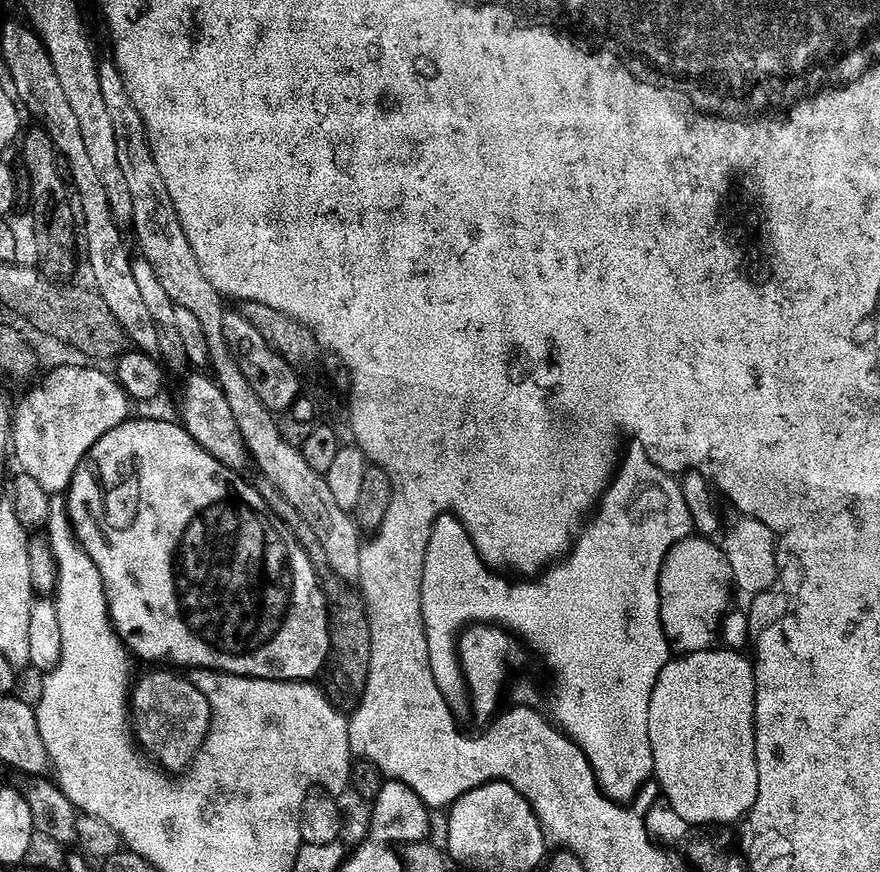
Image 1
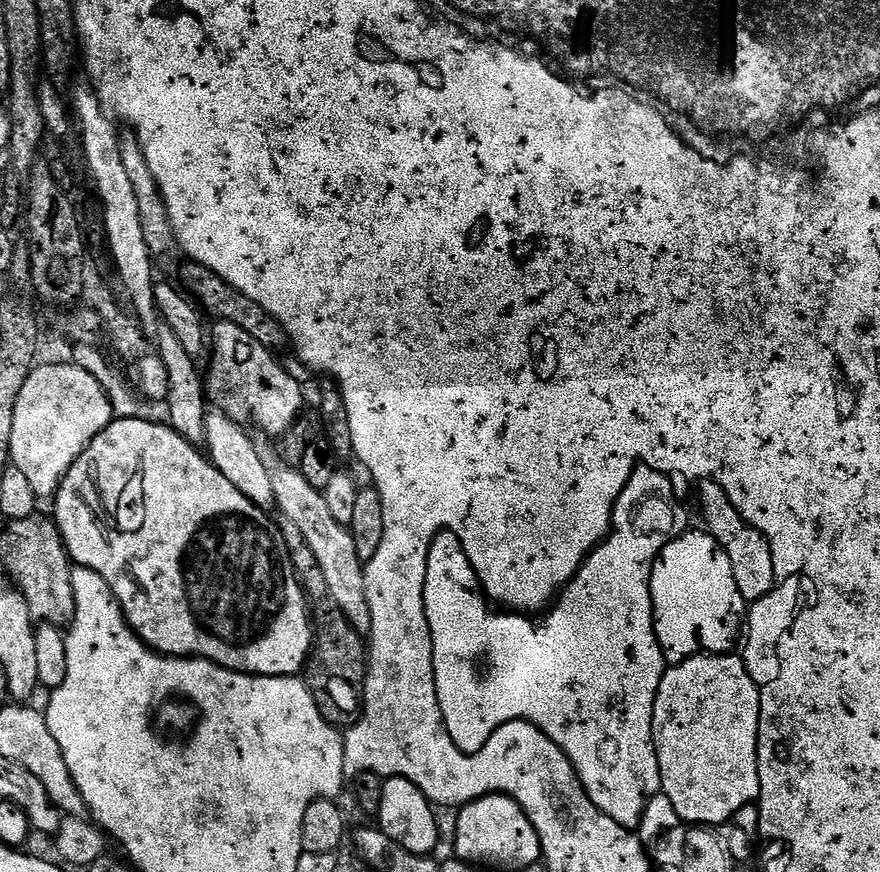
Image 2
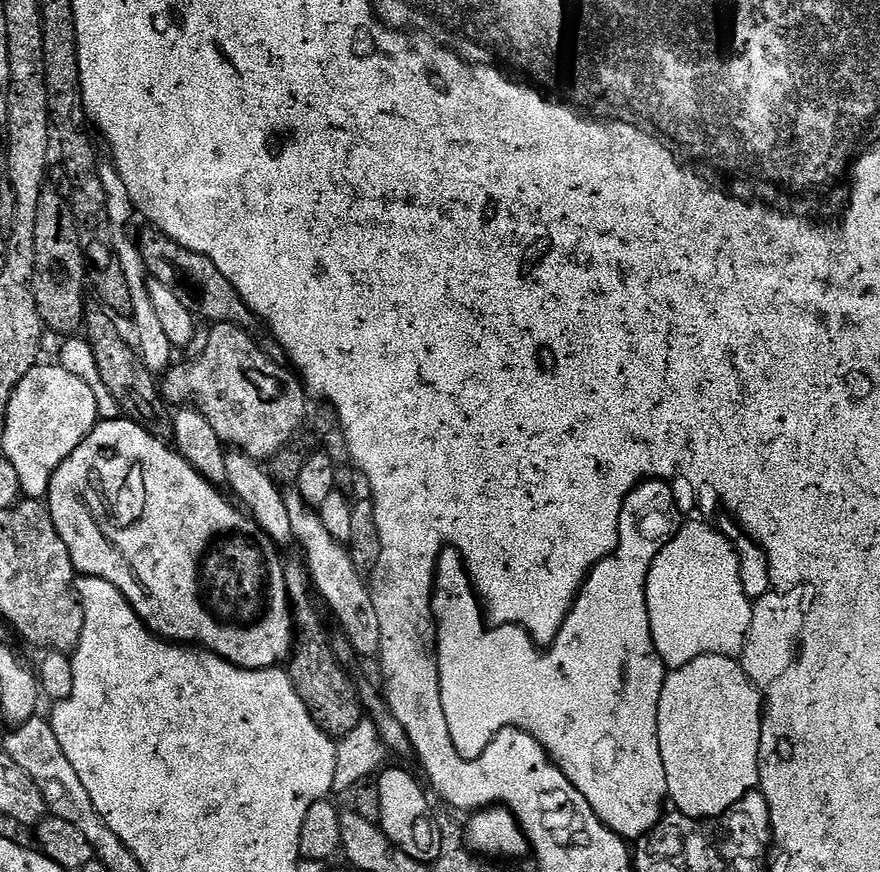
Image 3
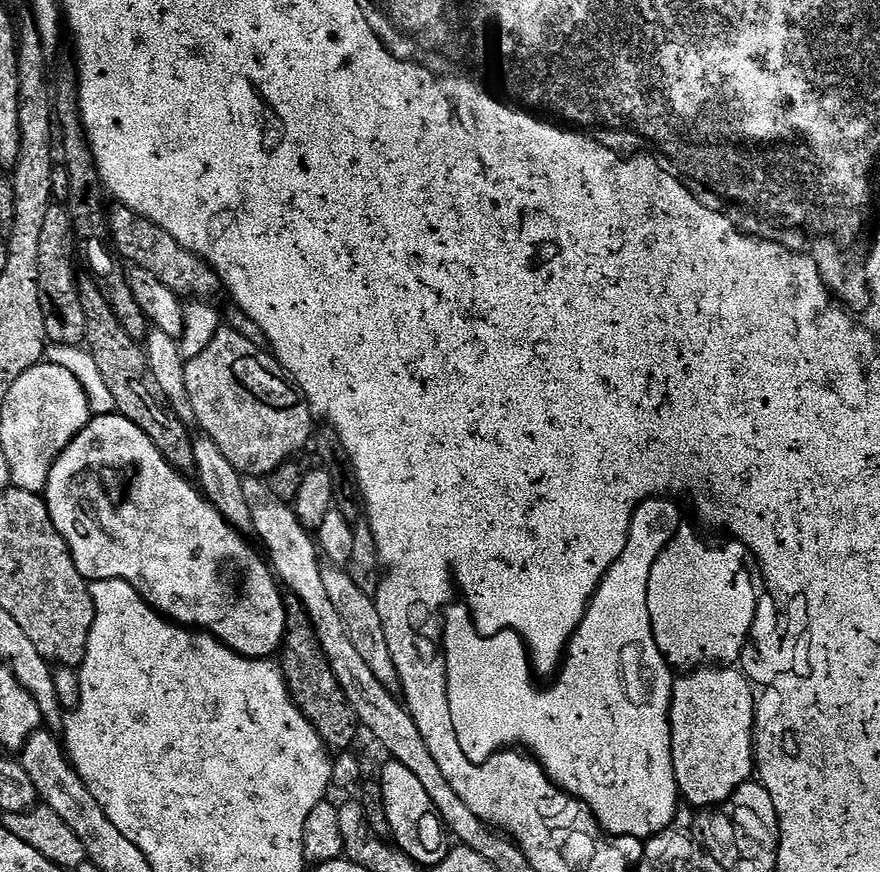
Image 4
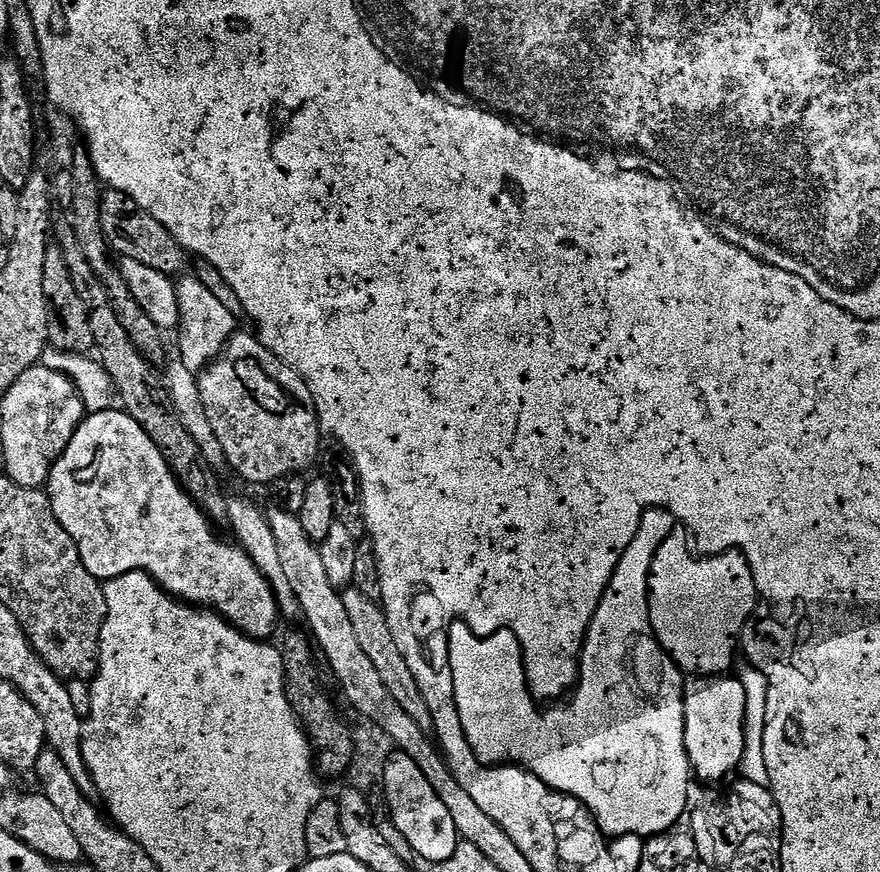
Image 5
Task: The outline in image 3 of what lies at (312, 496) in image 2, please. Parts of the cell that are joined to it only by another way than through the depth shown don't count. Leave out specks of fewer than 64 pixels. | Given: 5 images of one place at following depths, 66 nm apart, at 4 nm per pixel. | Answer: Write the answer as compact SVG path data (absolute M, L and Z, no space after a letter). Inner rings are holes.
M288 490L284 496L282 512L290 514L292 540L300 543L302 559L307 567L312 587L318 593L319 599L336 615L340 623L343 639L352 645L353 653L359 656L380 655L380 631L378 630L378 614L374 614L374 602L366 580L354 570L351 554L341 541L335 540L322 526L319 511L313 505L307 504L295 490Z

